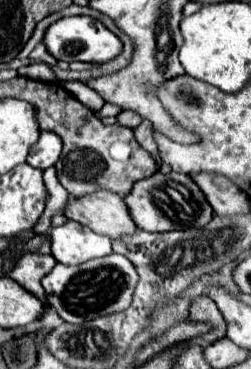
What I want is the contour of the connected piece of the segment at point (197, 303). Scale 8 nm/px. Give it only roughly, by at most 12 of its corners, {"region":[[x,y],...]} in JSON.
{"region":[[197,297],[189,315],[211,321],[211,333],[189,343],[209,345],[225,337],[225,321],[209,297]]}

